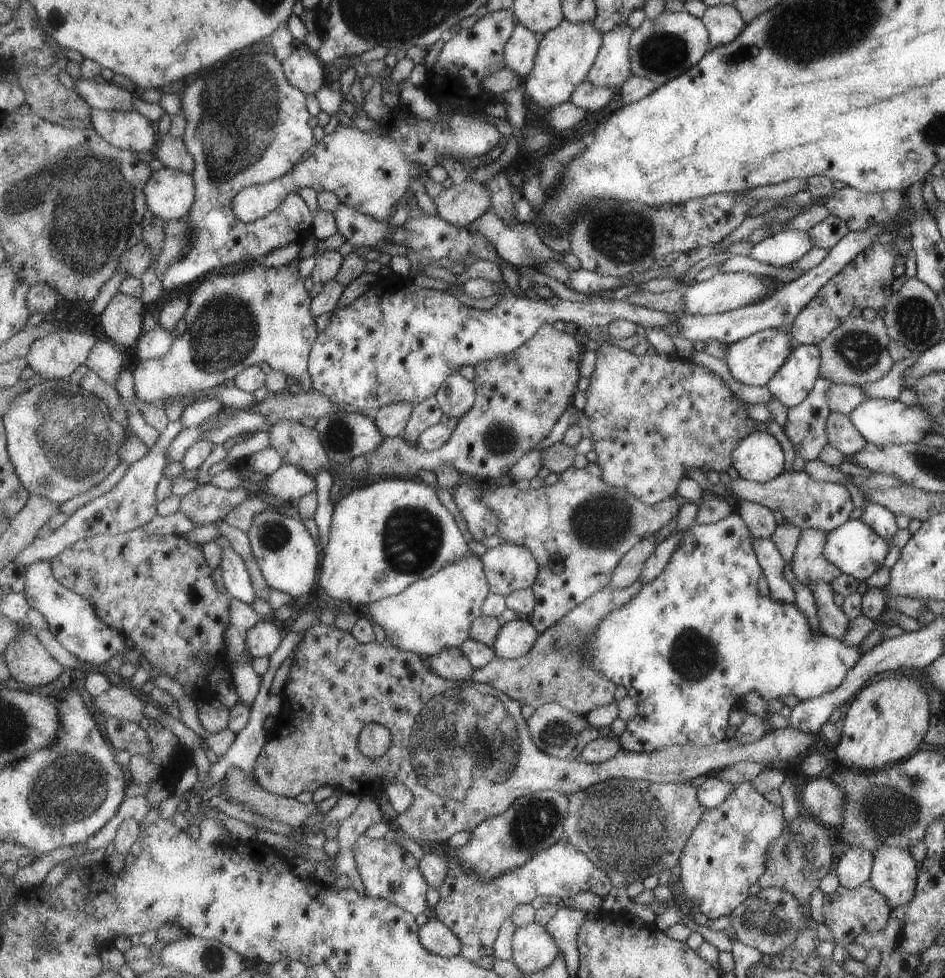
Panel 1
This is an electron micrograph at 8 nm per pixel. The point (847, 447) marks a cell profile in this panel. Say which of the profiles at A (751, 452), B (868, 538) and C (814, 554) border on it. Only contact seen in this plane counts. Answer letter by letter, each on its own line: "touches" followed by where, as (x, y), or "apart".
A: apart
B: apart
C: apart

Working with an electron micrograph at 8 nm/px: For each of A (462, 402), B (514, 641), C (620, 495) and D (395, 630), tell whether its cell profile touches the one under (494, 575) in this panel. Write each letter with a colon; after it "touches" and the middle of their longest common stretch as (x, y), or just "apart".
A: apart
B: apart
C: touches (534, 557)
D: touches (485, 573)

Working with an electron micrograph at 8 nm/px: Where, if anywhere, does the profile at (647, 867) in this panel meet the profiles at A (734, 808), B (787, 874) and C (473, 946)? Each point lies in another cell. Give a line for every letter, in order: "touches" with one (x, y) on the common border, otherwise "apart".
A: touches (690, 836)
B: apart
C: touches (592, 863)

